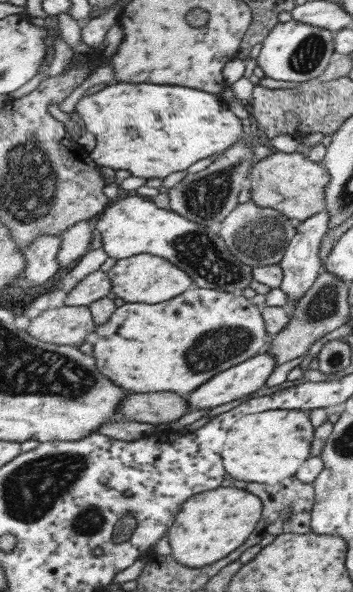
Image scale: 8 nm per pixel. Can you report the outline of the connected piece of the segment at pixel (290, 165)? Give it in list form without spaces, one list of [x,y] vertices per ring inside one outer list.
[[[273,151],[251,169],[249,182],[251,200],[261,207],[281,212],[285,217],[298,223],[324,210],[324,190],[330,182],[328,171],[320,163],[312,163],[303,155]]]

